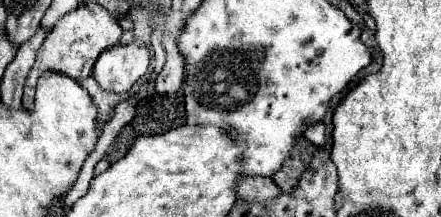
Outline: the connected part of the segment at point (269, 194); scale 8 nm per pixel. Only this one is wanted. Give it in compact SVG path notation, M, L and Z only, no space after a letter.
M246 176L240 178L238 186L236 186L236 196L244 198L244 200L270 200L276 198L280 194L278 186L274 184L272 178L266 176Z

